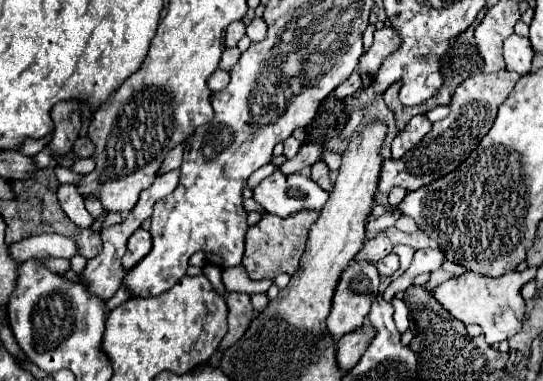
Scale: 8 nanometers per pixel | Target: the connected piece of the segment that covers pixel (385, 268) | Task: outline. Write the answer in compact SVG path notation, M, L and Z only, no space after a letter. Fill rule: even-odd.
M387 254L381 262L375 264L375 268L377 268L377 272L379 272L381 276L391 276L391 274L399 268L399 258L397 258L397 254Z

